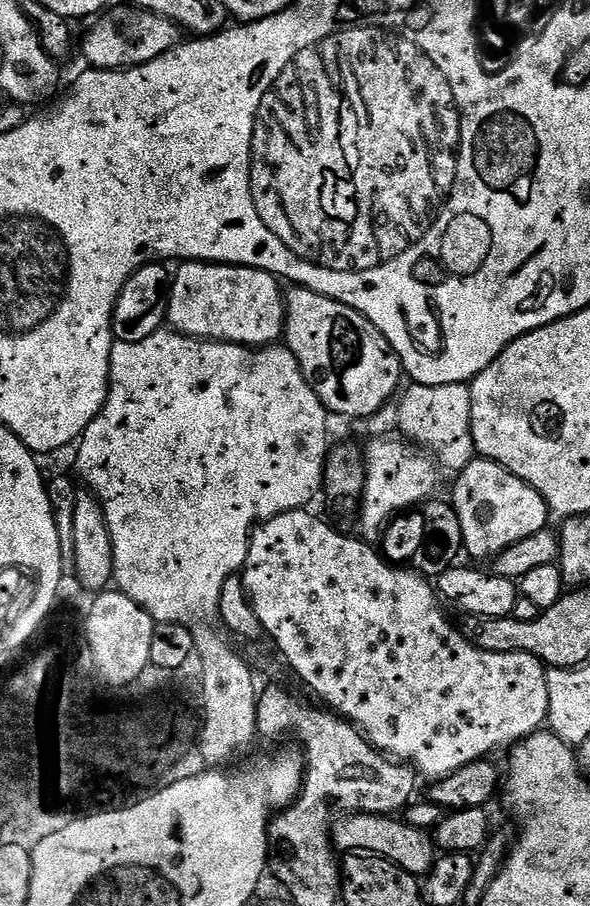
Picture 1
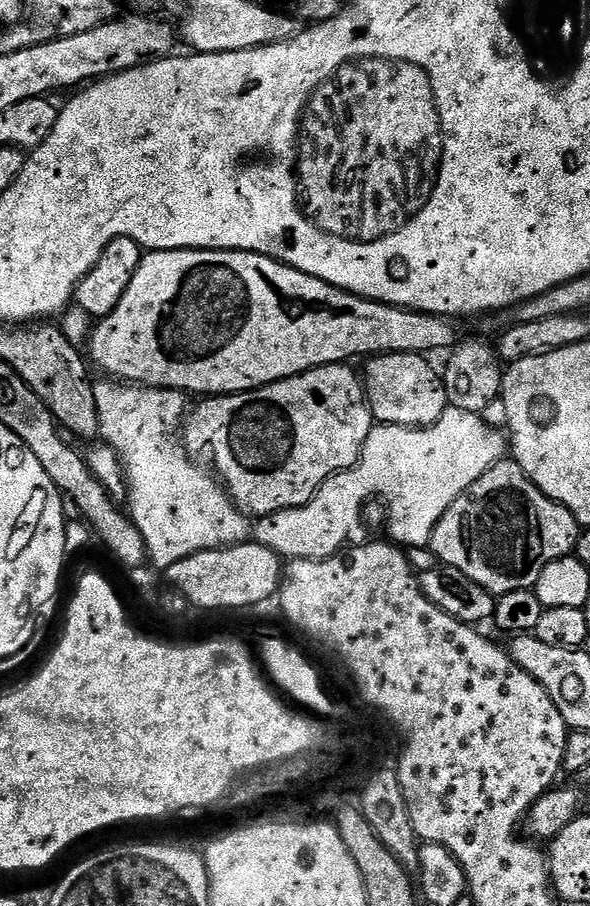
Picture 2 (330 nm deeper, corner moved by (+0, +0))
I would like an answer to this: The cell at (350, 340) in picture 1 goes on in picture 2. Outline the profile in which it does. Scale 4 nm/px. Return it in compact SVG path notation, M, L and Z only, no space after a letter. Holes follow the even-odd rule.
M385 352L383 356L374 356L362 368L362 383L364 394L368 401L368 409L372 412L372 419L376 424L397 424L403 428L428 428L448 409L448 395L444 389L444 381L439 371L435 372L427 364L425 357L418 352L398 354Z

